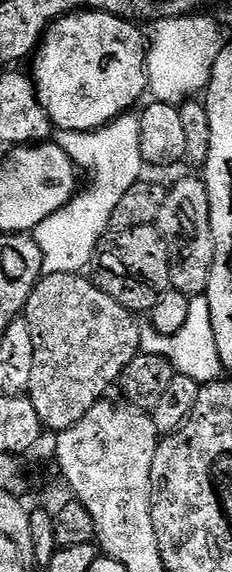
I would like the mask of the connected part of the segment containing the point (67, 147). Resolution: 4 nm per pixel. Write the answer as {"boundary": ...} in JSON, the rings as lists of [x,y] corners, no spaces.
{"boundary":[[[125,114],[119,116],[117,120],[111,120],[102,128],[95,128],[92,132],[57,131],[54,143],[66,152],[83,175],[84,172],[88,175],[88,188],[81,187],[68,201],[68,204],[62,206],[53,216],[46,218],[35,228],[34,235],[44,255],[42,258],[43,275],[69,275],[80,272],[87,264],[89,267],[93,263],[96,248],[101,238],[109,231],[114,208],[121,201],[122,196],[145,175],[143,172],[146,171],[146,165],[142,158],[142,146],[140,145],[140,116]]]}

